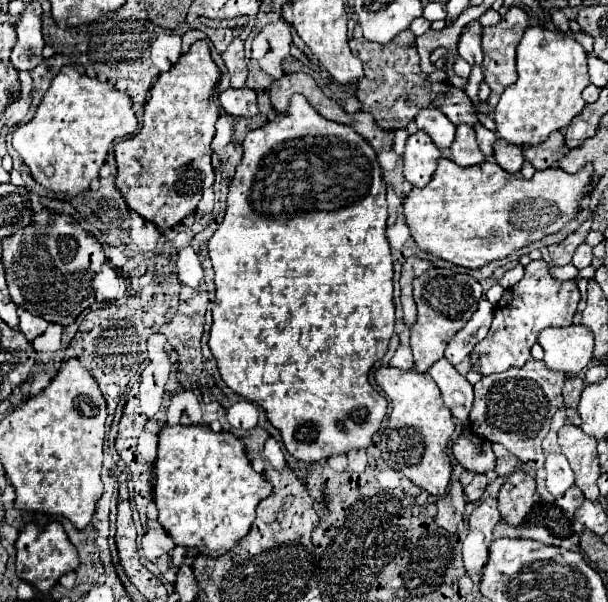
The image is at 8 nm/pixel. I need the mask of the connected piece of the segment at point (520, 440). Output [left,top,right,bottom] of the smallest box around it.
[470,357,566,469]

